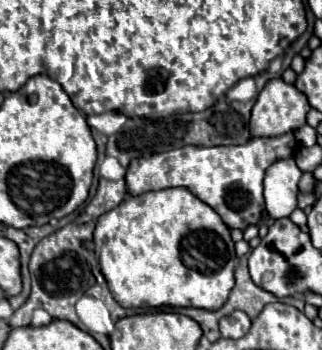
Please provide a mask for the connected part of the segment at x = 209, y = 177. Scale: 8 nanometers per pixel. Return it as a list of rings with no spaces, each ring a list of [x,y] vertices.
[[[294,133],[250,139],[244,145],[228,145],[228,147],[186,145],[180,149],[130,161],[126,171],[126,189],[130,195],[142,195],[156,189],[186,187],[192,195],[210,205],[222,217],[228,229],[244,231],[248,225],[256,225],[264,211],[262,179],[266,169],[278,159],[294,157],[296,151],[298,141]]]

